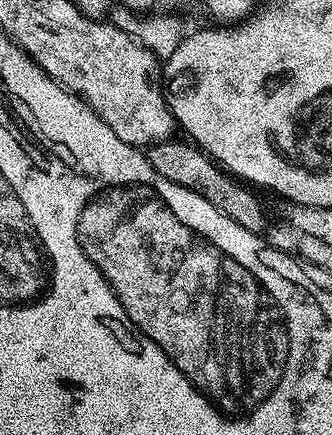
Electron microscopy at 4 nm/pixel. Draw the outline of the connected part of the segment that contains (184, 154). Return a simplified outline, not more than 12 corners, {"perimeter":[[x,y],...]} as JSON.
{"perimeter":[[187,139],[146,150],[157,175],[209,199],[245,231],[267,213],[244,182]]}

